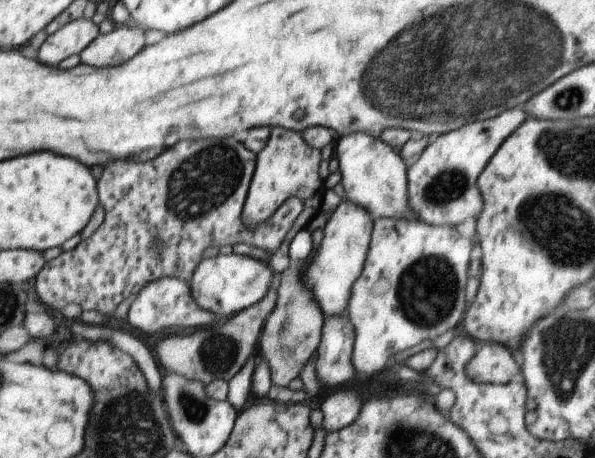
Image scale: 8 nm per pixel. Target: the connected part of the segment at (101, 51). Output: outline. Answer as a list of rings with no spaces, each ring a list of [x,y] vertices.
[[[136,24],[116,28],[108,34],[98,36],[82,54],[82,60],[92,66],[122,64],[134,58],[146,47],[146,32]]]

